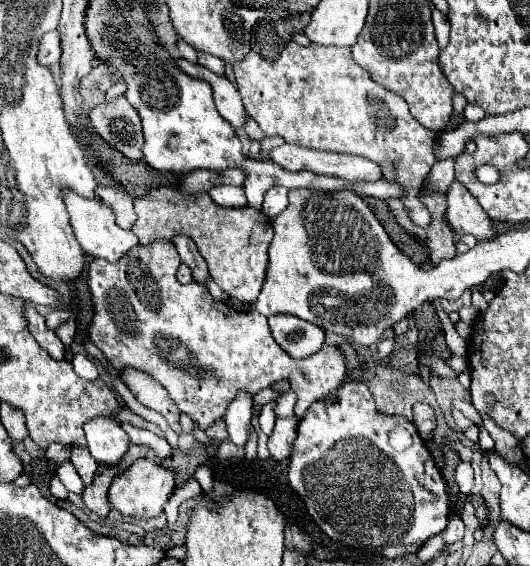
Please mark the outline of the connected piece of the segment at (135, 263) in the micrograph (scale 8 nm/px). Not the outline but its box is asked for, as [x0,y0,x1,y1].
[89,240,347,430]

